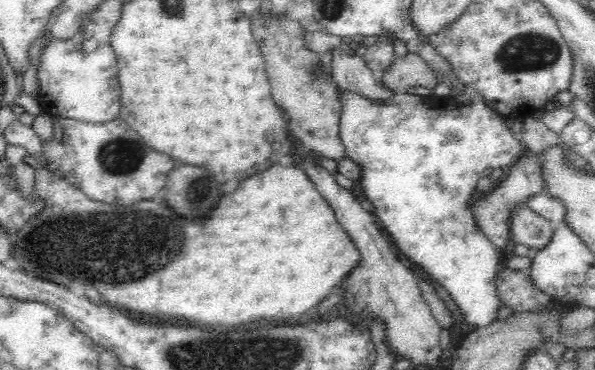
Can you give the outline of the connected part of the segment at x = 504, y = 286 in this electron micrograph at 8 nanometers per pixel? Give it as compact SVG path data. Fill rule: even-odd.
M502 267L497 274L499 299L513 311L530 311L546 307L551 295L536 286L530 268L509 270Z

